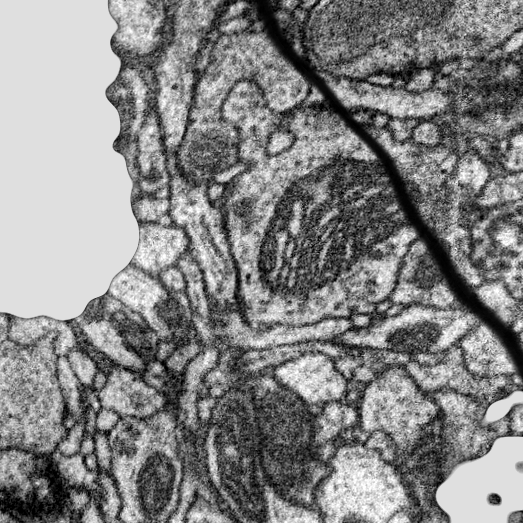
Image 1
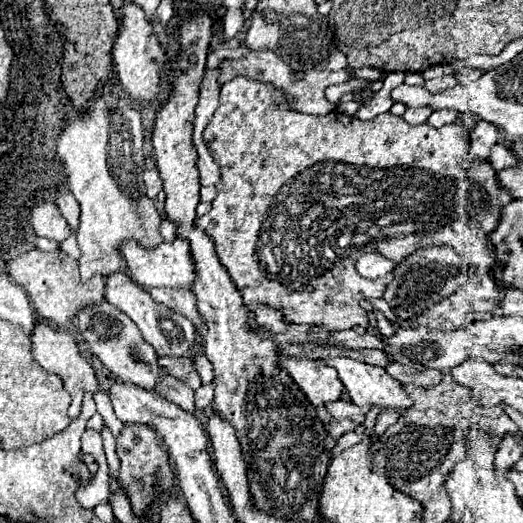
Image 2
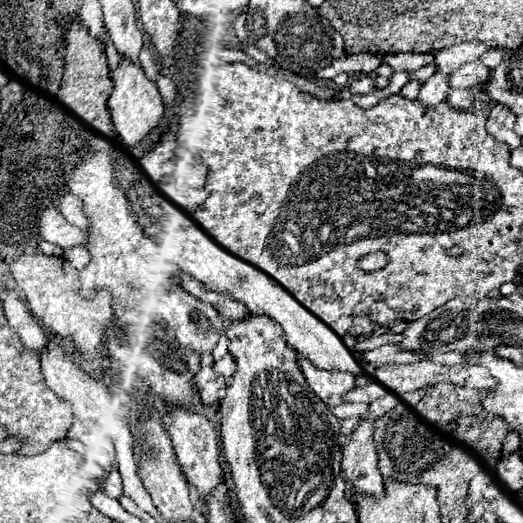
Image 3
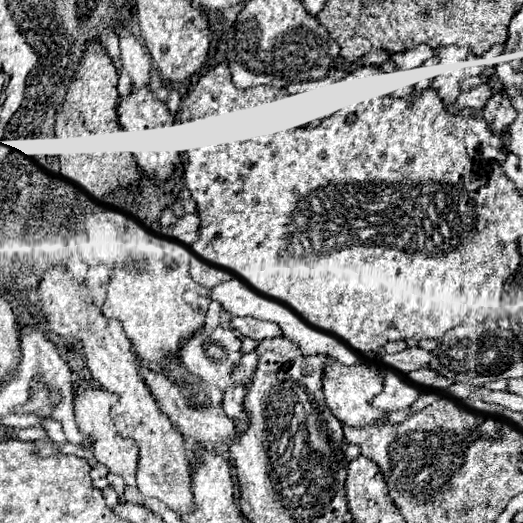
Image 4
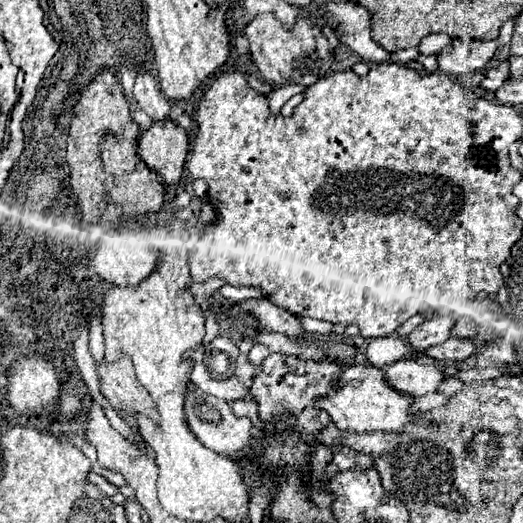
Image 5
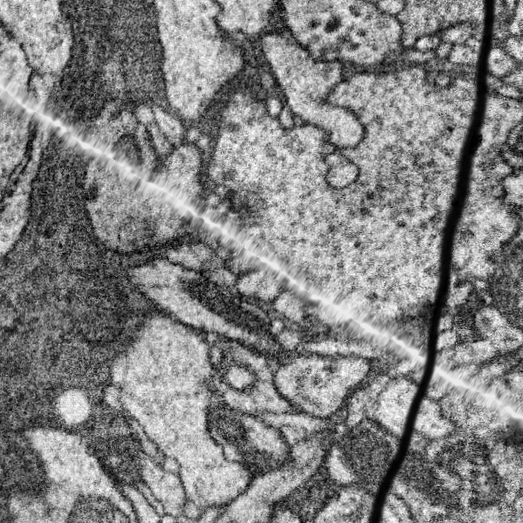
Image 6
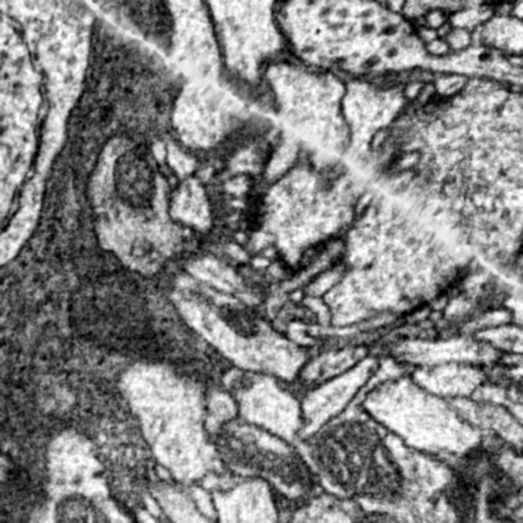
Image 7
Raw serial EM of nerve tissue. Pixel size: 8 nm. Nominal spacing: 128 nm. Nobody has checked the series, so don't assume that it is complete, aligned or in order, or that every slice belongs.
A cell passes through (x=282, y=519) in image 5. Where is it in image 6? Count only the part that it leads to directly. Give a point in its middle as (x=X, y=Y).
(x=316, y=386)

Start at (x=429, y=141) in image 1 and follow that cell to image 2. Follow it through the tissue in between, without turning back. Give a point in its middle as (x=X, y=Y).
(x=440, y=119)

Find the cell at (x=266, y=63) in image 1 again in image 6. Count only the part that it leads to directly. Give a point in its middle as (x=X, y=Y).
(x=429, y=43)

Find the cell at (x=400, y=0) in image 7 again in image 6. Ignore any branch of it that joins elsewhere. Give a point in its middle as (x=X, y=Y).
(x=390, y=5)

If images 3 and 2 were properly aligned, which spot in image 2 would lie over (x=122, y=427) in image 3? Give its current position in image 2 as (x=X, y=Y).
(x=123, y=433)

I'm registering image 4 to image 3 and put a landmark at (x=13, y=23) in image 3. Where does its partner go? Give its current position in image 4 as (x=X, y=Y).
(x=21, y=2)

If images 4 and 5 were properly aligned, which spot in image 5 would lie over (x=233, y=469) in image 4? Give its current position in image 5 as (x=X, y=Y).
(x=228, y=466)

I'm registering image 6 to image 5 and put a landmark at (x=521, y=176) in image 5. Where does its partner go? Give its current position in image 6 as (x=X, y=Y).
(x=505, y=171)

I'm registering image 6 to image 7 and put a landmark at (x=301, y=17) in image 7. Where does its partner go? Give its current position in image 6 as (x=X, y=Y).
(x=311, y=10)

